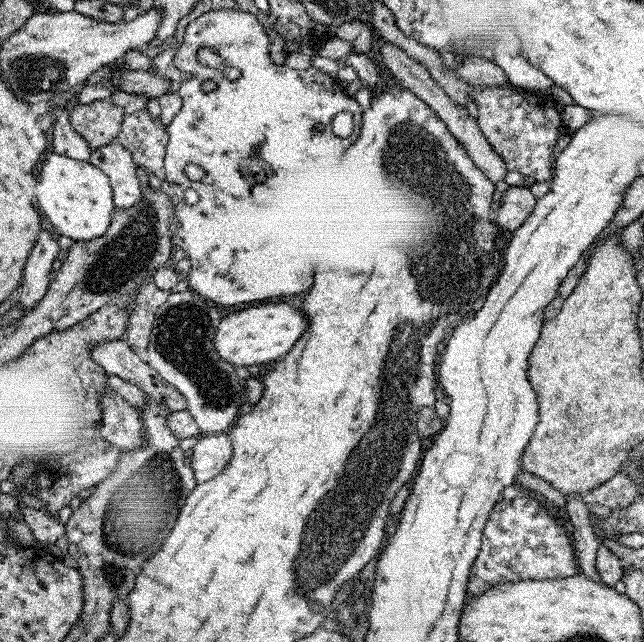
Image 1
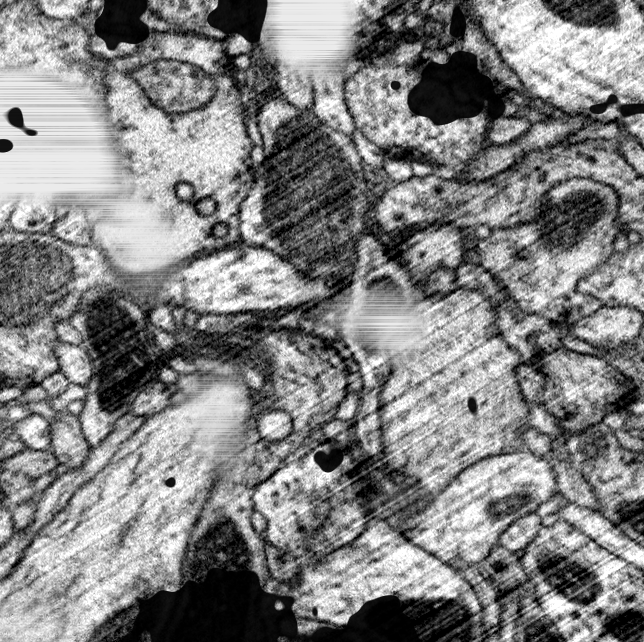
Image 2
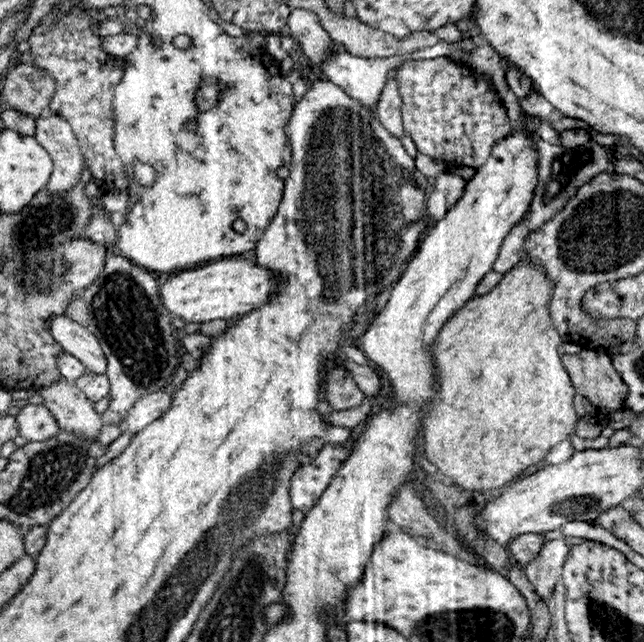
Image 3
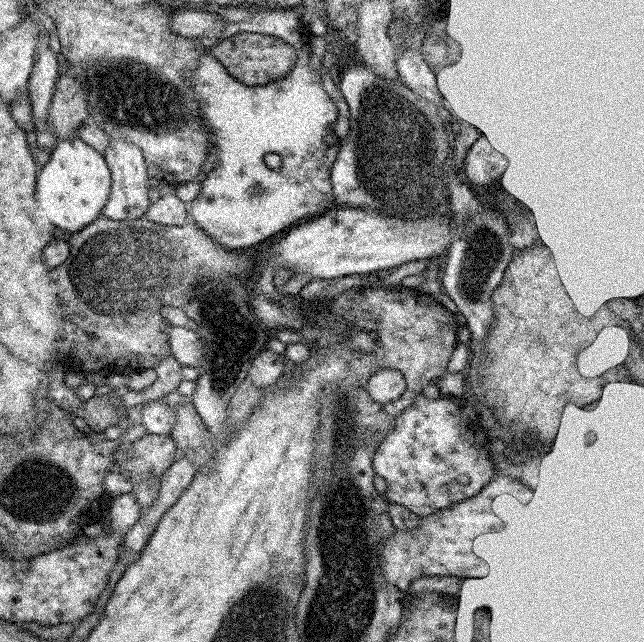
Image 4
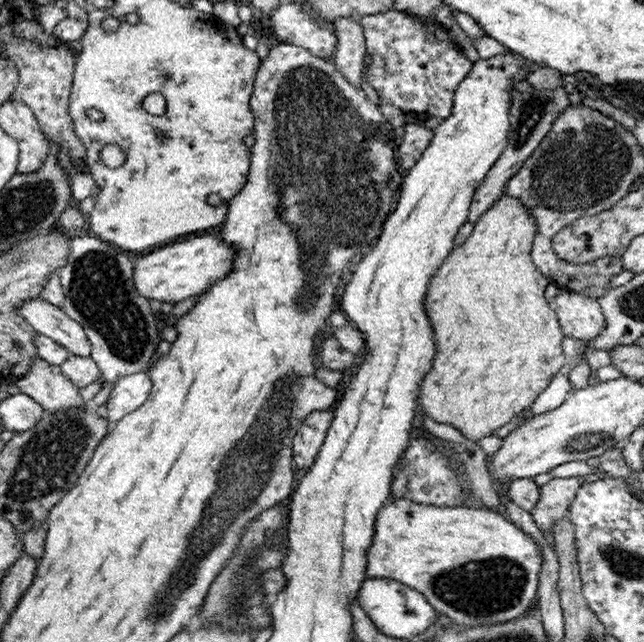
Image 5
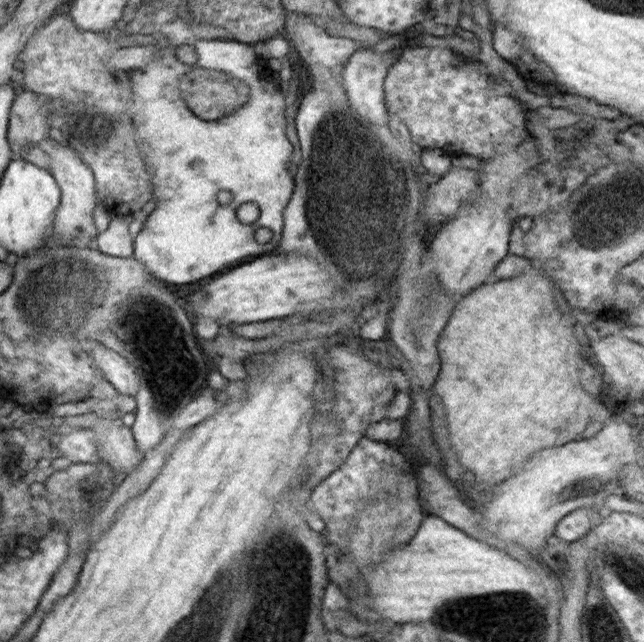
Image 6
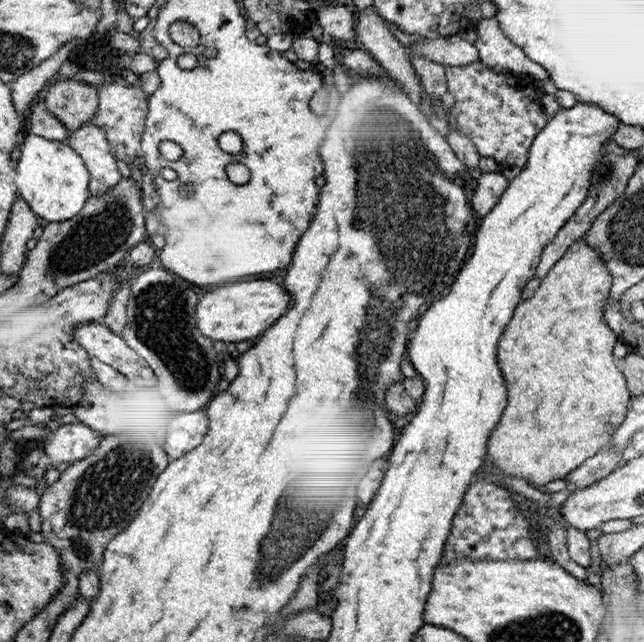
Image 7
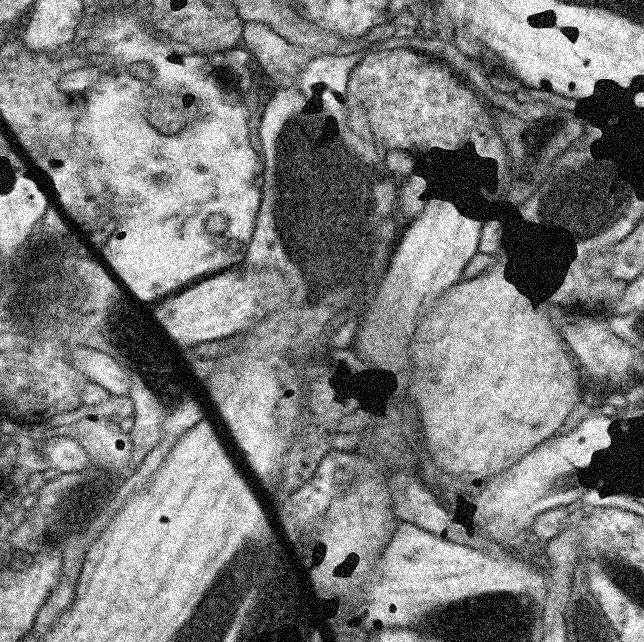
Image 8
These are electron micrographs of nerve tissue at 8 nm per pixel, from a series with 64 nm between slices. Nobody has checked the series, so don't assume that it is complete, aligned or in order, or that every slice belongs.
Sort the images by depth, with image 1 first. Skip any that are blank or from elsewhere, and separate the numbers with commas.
1, 7, 5, 3, 8, 6, 2, 4

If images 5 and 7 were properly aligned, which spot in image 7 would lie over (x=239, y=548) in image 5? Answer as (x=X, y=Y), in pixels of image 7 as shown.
(x=293, y=588)

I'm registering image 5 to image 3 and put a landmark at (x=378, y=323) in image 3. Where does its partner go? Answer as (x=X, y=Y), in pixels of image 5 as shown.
(x=358, y=282)

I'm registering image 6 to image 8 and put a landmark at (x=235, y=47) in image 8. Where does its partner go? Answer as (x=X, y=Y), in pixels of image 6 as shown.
(x=277, y=36)

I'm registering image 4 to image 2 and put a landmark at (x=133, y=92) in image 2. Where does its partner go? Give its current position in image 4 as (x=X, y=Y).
(x=213, y=69)

